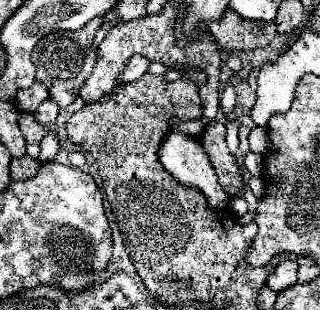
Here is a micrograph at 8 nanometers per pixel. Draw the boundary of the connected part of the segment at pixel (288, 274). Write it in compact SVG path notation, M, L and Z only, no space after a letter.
M293 260L281 262L281 264L269 274L267 286L269 286L271 290L275 290L275 292L281 292L281 290L293 286L293 284L297 282L297 266L299 266L299 264L293 262Z

